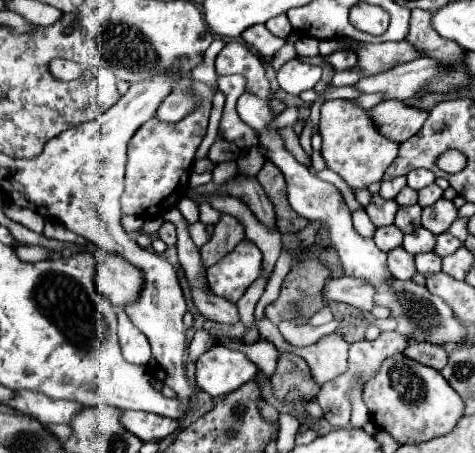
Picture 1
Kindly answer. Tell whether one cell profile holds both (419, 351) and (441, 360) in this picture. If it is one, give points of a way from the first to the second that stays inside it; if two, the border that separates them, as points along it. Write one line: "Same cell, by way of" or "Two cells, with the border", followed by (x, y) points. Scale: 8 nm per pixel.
Same cell, by way of (433, 350)

